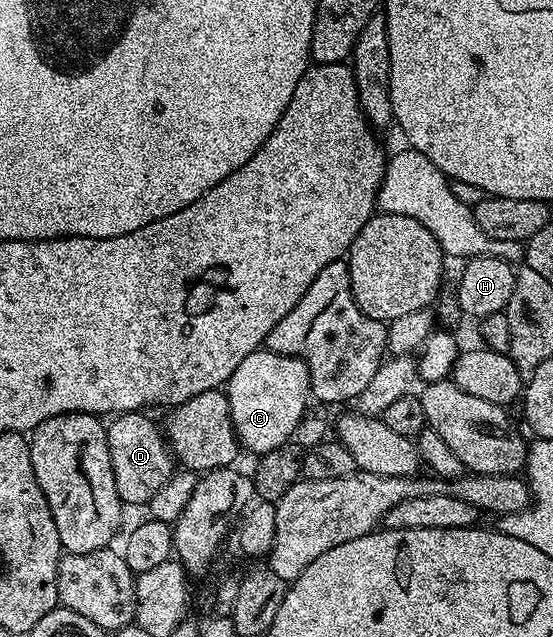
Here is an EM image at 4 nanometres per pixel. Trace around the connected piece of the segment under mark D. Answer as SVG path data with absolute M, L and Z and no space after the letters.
M134 411L132 413L119 413L112 418L113 422L108 422L105 434L107 435L107 447L111 451L111 471L115 471L115 487L119 491L122 502L126 506L129 505L141 505L141 507L148 506L151 495L155 495L155 491L159 491L159 487L163 487L163 483L167 483L167 479L171 479L171 475L175 471L175 458L170 450L168 440L163 432L160 424L156 425L151 418L148 417L148 412L145 411Z

